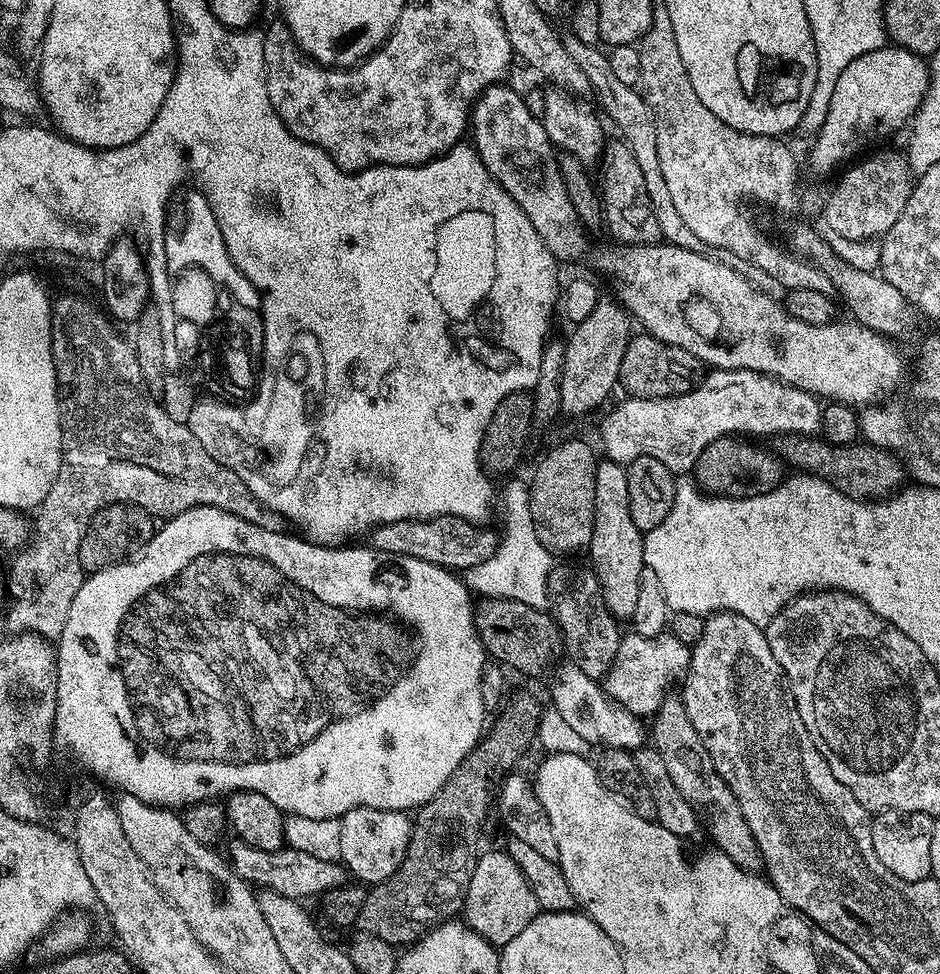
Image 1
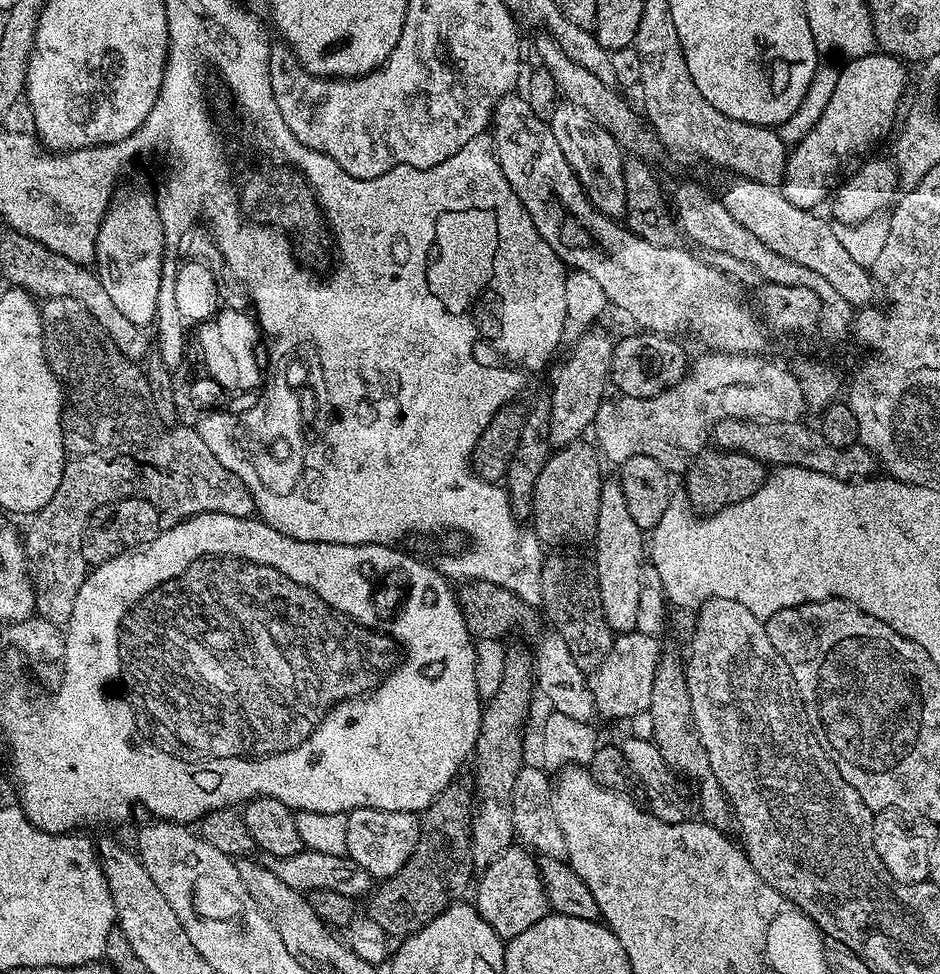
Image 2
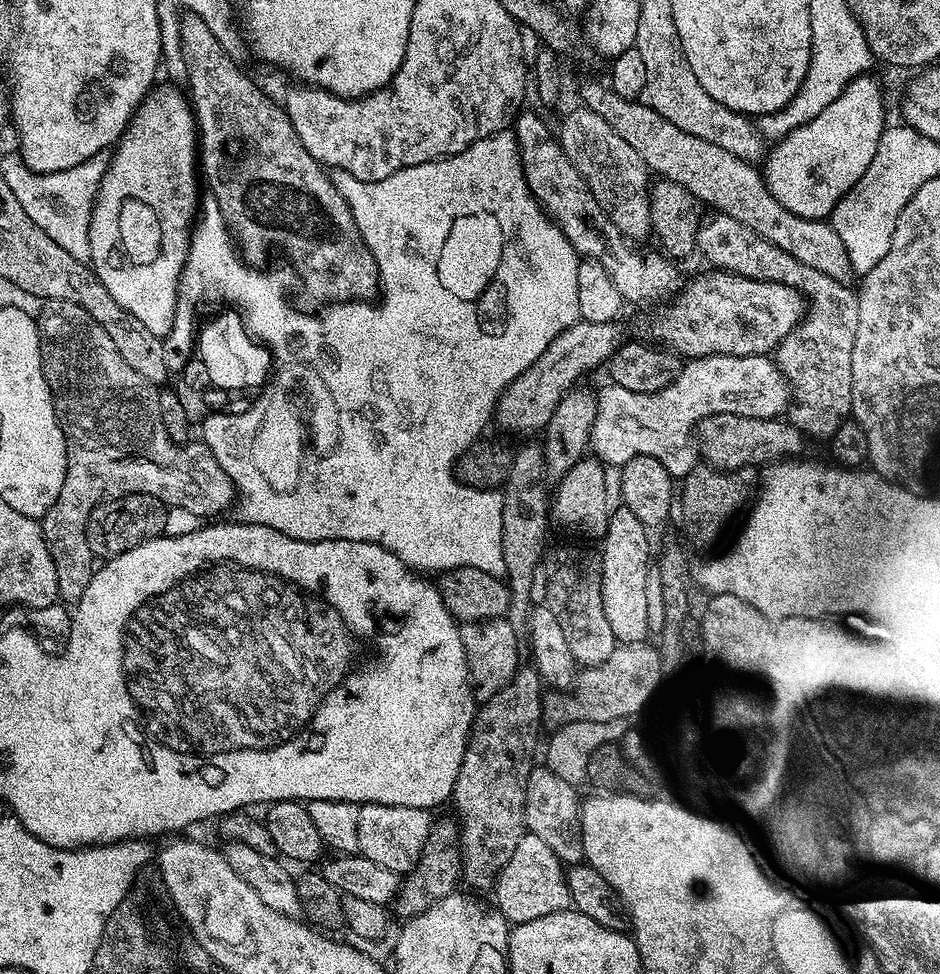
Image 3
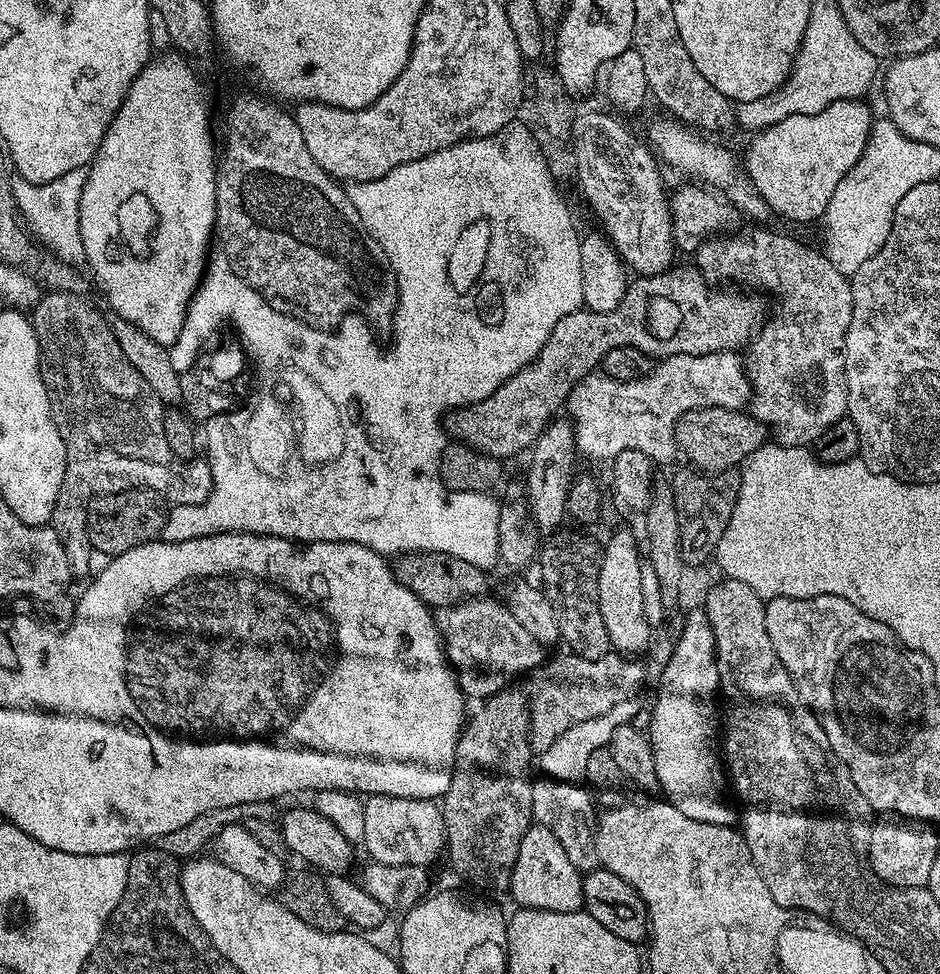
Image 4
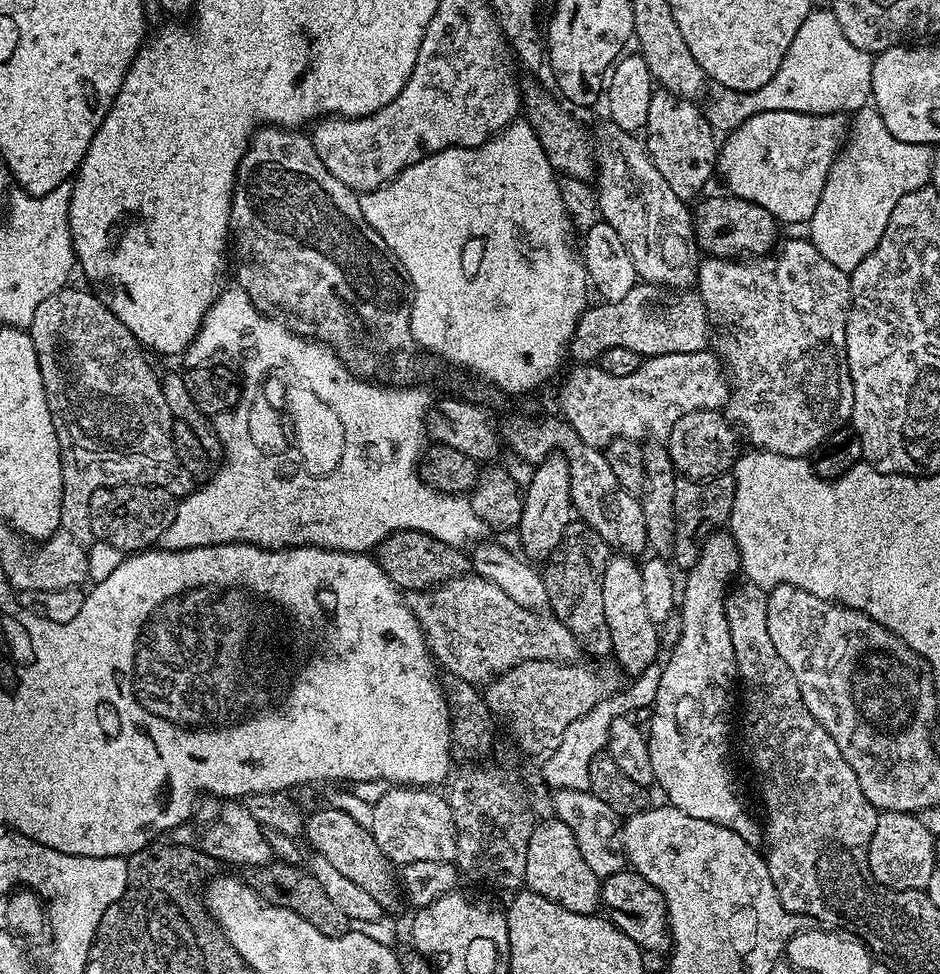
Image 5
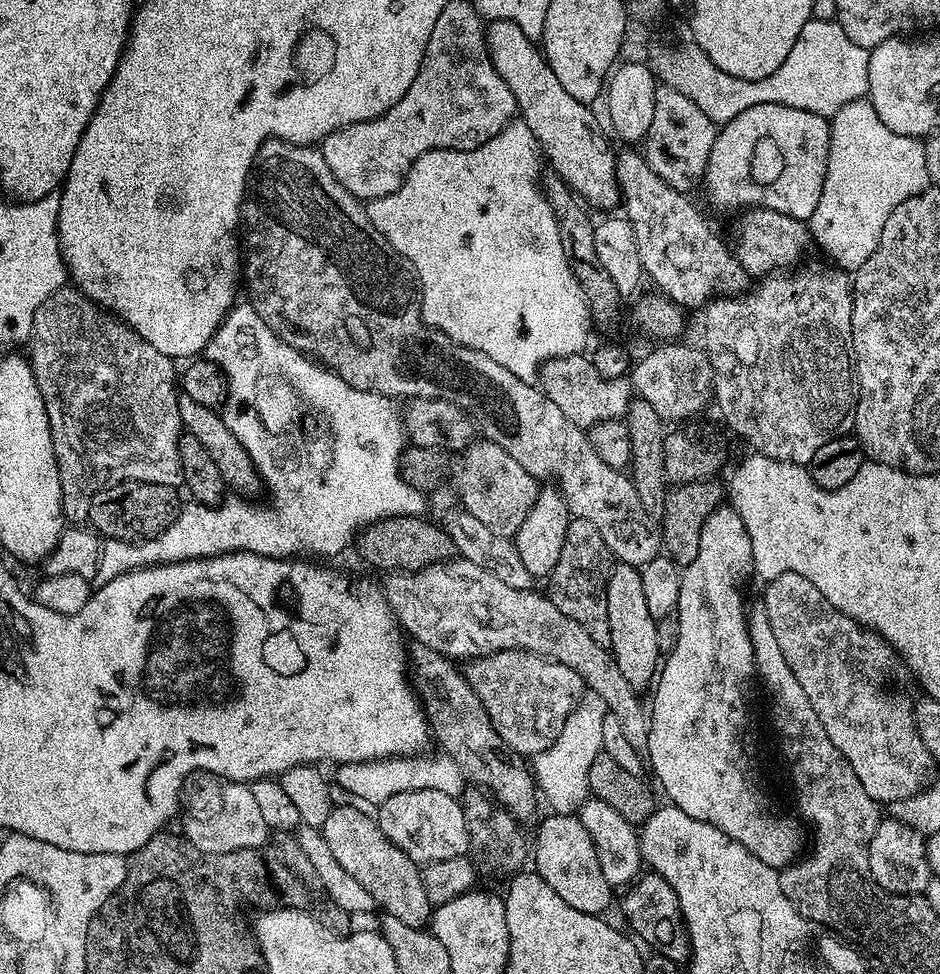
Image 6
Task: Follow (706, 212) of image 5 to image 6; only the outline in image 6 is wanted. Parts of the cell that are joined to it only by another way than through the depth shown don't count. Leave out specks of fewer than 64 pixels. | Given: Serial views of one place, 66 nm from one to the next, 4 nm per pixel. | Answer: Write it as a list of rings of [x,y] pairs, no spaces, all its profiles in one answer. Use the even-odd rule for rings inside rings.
[[[749,208],[741,216],[744,217],[736,228],[734,251],[737,262],[747,270],[749,277],[760,278],[777,270],[788,270],[803,261],[800,259],[808,244],[810,246],[810,228],[801,217],[769,208]]]

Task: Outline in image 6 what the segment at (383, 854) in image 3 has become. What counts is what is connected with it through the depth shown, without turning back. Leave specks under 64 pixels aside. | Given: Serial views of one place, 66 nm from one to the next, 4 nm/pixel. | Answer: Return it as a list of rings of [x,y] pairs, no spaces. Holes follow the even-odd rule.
[[[410,790],[402,794],[394,794],[394,798],[386,798],[378,806],[374,817],[380,825],[382,834],[417,865],[433,864],[450,858],[458,858],[469,851],[467,822],[461,801],[450,794],[442,794],[442,790]]]

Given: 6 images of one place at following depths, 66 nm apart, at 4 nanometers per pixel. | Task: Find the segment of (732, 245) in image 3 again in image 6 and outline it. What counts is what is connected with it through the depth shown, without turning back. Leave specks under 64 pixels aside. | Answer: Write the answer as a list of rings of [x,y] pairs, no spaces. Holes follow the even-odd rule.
[[[812,264],[809,268],[797,267],[787,274],[768,274],[759,281],[760,284],[739,298],[716,298],[703,309],[704,341],[702,347],[708,355],[712,367],[712,386],[714,404],[720,407],[720,416],[724,424],[736,436],[741,436],[749,444],[753,453],[778,458],[791,464],[811,465],[814,454],[818,454],[821,446],[826,446],[835,436],[849,435],[850,428],[844,423],[851,421],[858,399],[858,388],[854,383],[854,361],[852,359],[852,280],[849,273],[835,267],[823,268],[820,264]]]

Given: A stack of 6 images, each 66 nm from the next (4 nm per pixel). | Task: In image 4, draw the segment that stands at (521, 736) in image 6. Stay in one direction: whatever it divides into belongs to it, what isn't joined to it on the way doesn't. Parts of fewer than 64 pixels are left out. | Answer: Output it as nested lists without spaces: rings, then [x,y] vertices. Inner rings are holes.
[[[612,650],[597,660],[567,655],[550,662],[548,660],[531,677],[533,680],[526,687],[529,738],[532,751],[536,754],[550,750],[550,746],[554,746],[554,742],[558,742],[558,738],[570,730],[570,726],[578,722],[590,722],[590,718],[606,714],[606,710],[618,706],[618,702],[633,699],[644,684],[644,668],[639,664],[639,659]]]

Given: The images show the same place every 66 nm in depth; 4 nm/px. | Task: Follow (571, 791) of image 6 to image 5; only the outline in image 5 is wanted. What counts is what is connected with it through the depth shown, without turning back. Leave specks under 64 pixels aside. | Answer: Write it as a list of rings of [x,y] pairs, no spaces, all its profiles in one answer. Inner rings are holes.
[[[663,663],[648,664],[646,670],[642,670],[640,676],[631,681],[628,692],[621,694],[617,700],[605,698],[599,700],[594,710],[586,710],[582,718],[570,722],[566,726],[566,734],[562,734],[562,742],[558,742],[556,749],[547,753],[544,764],[544,780],[549,784],[549,789],[565,788],[566,790],[582,790],[587,792],[590,789],[590,758],[594,754],[605,751],[608,746],[608,735],[610,734],[610,722],[614,722],[616,716],[628,713],[637,714],[643,710],[651,709],[658,694],[658,685],[662,683]]]

